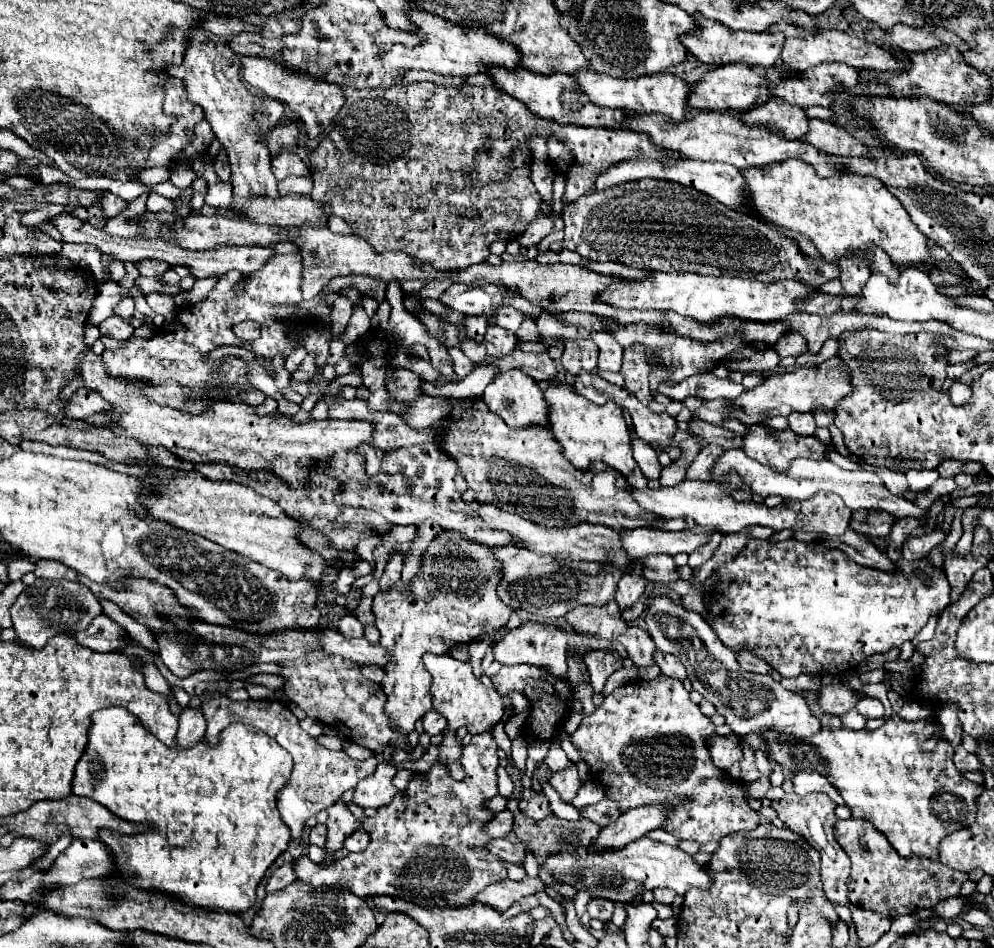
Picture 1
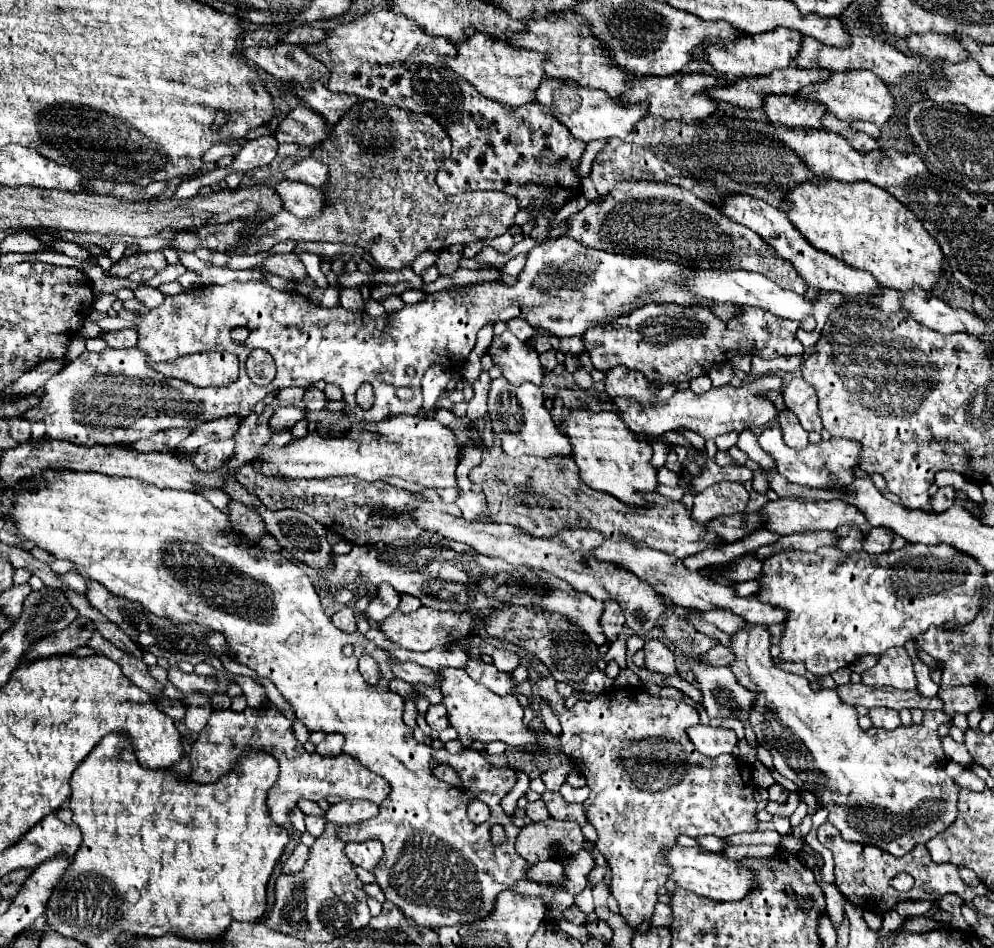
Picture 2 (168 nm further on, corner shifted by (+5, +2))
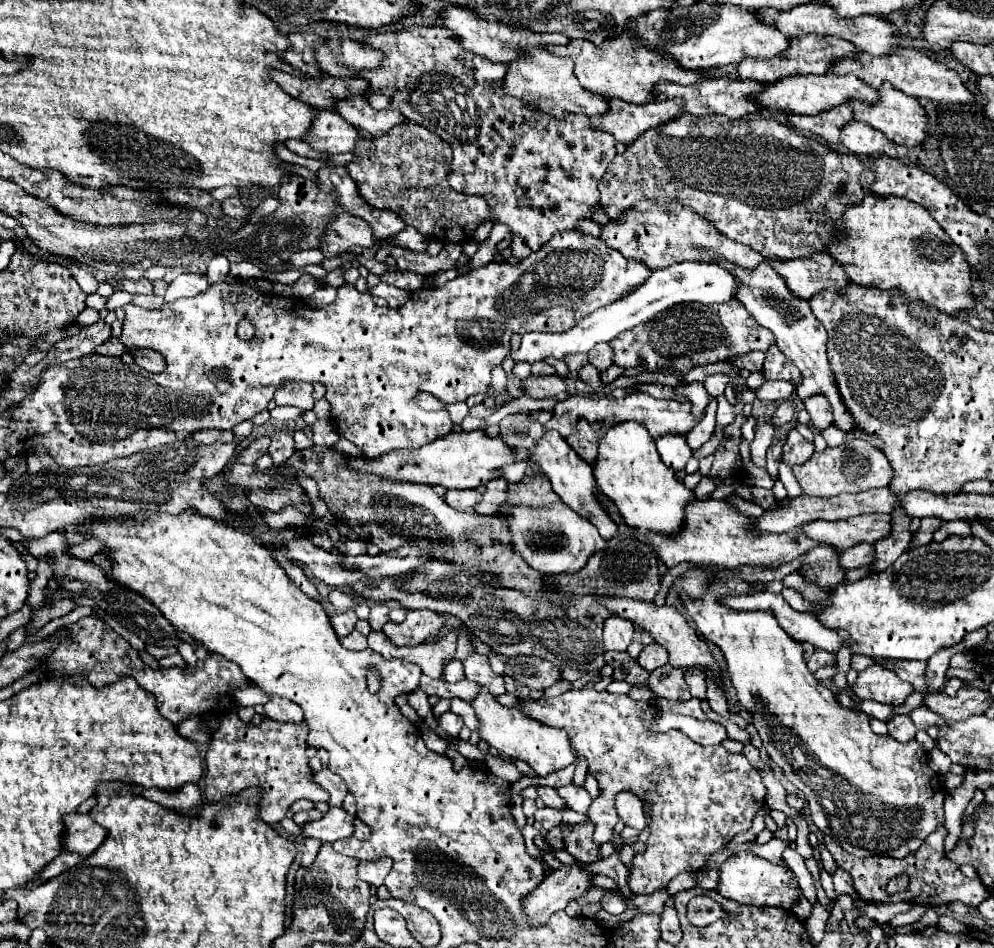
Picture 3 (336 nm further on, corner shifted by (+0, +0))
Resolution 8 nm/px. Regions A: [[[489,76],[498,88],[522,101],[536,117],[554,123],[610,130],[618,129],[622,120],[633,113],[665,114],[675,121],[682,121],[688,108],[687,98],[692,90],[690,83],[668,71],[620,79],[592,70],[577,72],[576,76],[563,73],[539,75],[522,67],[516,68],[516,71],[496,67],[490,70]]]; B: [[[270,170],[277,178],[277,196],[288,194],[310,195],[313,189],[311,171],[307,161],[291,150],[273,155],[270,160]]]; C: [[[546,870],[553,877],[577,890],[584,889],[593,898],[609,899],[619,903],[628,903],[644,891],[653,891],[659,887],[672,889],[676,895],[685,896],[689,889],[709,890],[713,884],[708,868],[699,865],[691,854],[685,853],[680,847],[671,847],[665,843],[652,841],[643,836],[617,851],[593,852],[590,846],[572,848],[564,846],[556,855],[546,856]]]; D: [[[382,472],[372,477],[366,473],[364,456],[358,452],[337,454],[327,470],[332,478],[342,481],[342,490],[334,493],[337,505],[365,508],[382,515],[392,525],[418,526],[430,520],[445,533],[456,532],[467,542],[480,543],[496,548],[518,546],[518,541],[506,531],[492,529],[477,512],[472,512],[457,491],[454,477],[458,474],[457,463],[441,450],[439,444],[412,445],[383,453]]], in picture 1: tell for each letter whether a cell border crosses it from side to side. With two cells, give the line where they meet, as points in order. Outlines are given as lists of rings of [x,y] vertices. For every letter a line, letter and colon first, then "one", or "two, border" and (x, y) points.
A: two, border (576, 76), (577, 84), (593, 102), (608, 108), (622, 108), (631, 114)
B: two, border (309, 176), (290, 175), (277, 181)
C: one
D: one

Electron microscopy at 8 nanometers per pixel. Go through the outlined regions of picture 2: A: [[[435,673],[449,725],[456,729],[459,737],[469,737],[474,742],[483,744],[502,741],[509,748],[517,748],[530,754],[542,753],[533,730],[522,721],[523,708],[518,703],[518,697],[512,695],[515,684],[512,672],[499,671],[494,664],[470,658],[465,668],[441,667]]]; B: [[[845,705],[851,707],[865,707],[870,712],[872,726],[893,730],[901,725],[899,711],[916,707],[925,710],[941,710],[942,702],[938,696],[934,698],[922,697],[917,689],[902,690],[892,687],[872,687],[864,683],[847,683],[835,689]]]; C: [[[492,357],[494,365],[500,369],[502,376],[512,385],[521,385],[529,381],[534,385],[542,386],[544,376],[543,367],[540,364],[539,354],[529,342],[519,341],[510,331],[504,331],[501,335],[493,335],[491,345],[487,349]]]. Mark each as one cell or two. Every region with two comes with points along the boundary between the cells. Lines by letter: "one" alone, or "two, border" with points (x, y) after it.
A: two, border (465, 667), (465, 670), (477, 682), (485, 685), (493, 692), (501, 695), (511, 692)
B: two, border (869, 710), (873, 706), (879, 706), (892, 708), (898, 712)
C: one

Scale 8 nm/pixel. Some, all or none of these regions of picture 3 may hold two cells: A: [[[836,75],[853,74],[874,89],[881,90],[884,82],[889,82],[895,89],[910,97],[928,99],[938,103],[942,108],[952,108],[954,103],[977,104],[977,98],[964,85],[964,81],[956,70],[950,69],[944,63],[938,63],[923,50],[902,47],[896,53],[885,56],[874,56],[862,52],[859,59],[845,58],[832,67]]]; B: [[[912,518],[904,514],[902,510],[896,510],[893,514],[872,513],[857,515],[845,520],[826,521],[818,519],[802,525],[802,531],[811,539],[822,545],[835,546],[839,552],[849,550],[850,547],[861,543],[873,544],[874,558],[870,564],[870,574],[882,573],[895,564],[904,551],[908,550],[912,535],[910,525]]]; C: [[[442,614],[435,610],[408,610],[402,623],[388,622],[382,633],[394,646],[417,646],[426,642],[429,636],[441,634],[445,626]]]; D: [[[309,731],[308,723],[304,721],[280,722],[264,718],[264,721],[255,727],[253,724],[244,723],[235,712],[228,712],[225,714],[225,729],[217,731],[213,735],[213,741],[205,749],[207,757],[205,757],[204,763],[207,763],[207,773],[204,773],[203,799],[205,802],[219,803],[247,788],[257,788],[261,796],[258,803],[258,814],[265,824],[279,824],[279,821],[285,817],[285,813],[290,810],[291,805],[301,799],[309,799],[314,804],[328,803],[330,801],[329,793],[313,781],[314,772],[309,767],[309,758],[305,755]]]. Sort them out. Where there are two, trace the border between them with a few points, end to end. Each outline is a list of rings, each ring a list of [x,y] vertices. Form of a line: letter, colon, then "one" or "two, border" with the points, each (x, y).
A: one
B: two, border (892, 514), (891, 532), (886, 537), (879, 538), (873, 544)
C: one
D: one

